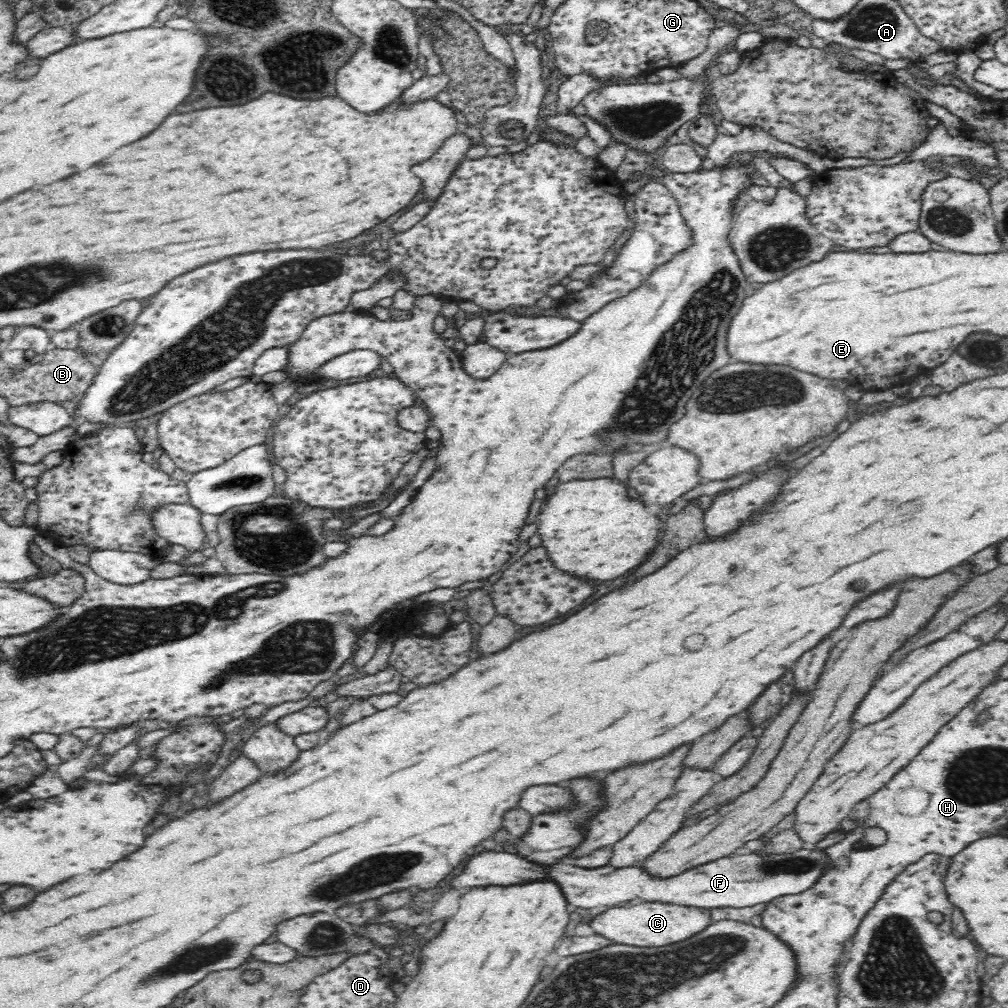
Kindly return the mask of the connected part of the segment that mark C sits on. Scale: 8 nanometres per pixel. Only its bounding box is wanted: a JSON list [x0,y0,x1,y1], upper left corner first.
[590,901,713,946]

